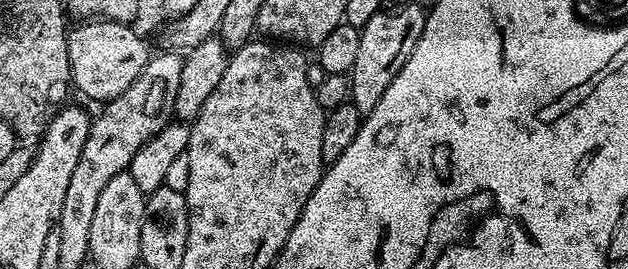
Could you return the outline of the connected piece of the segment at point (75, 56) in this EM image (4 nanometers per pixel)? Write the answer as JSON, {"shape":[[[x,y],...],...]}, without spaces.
{"shape":[[[104,19],[82,20],[68,30],[67,55],[71,63],[72,88],[93,101],[108,103],[123,95],[143,71],[151,56],[151,49],[136,33],[132,24]]]}

